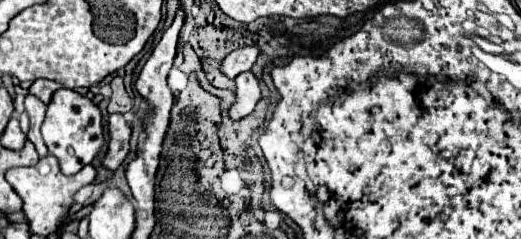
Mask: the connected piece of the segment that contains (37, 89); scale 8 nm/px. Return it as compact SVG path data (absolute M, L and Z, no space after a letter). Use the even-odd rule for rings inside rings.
M39 79L39 81L35 81L35 83L31 85L29 93L31 93L31 95L35 95L37 99L41 99L45 105L49 105L49 103L51 103L53 93L55 93L55 91L59 91L59 89L63 89L63 85L55 83L55 81L43 81L43 79Z

